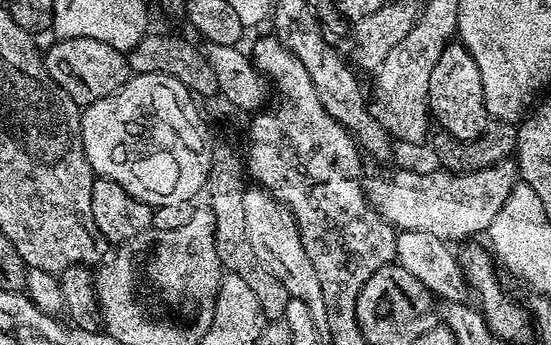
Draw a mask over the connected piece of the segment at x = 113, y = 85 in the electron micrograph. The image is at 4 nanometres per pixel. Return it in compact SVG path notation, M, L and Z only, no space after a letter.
M98 38L57 39L43 53L44 68L48 76L77 106L87 106L100 101L121 88L131 79L132 71L127 55Z

